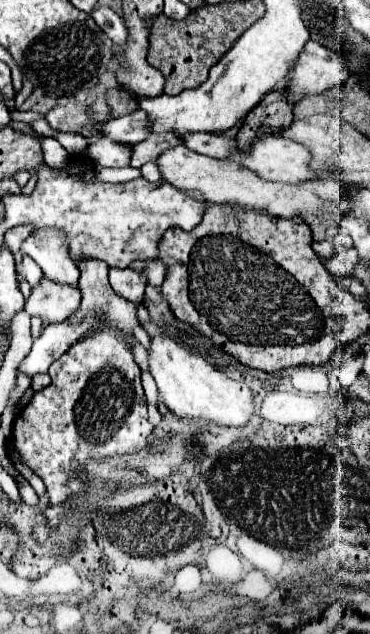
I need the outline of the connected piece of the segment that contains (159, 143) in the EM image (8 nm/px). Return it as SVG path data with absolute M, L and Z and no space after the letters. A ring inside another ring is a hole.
M148 136L144 142L134 146L130 166L132 168L140 168L142 164L146 164L150 160L156 160L162 150L174 148L178 144L182 144L180 136Z

